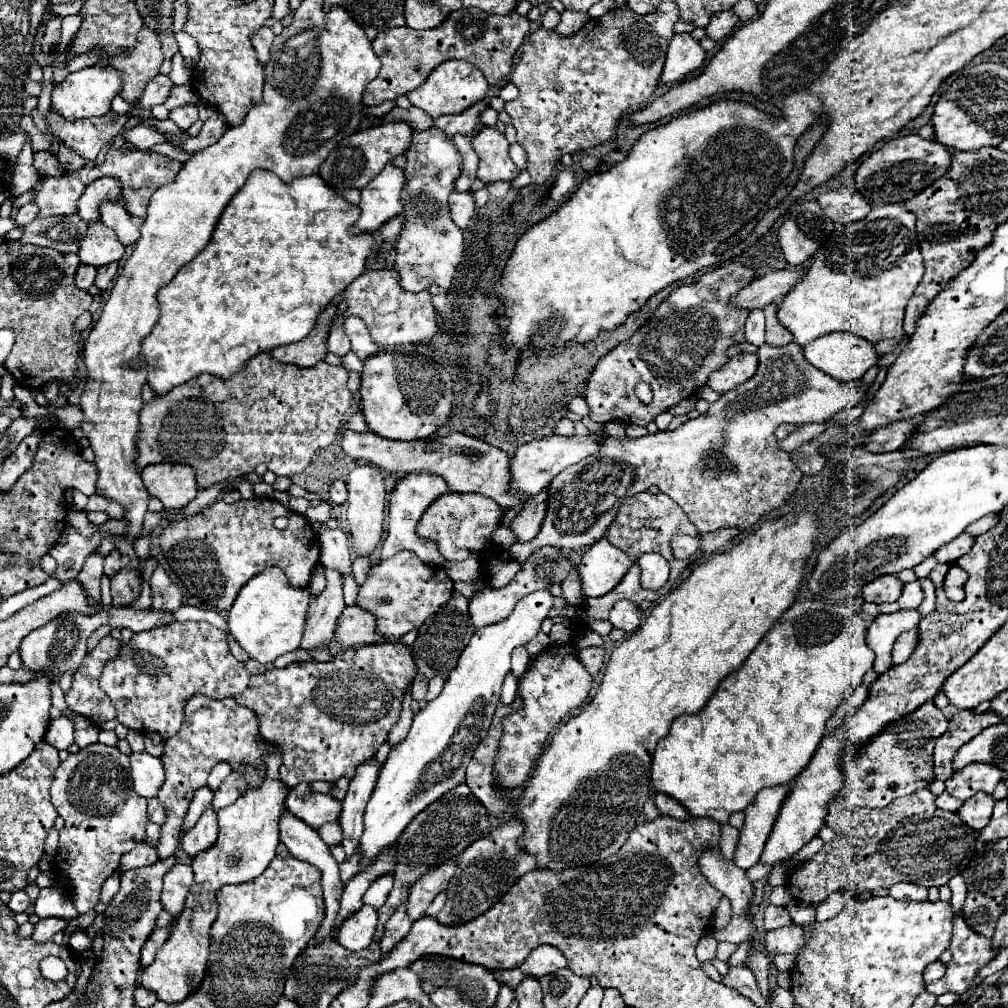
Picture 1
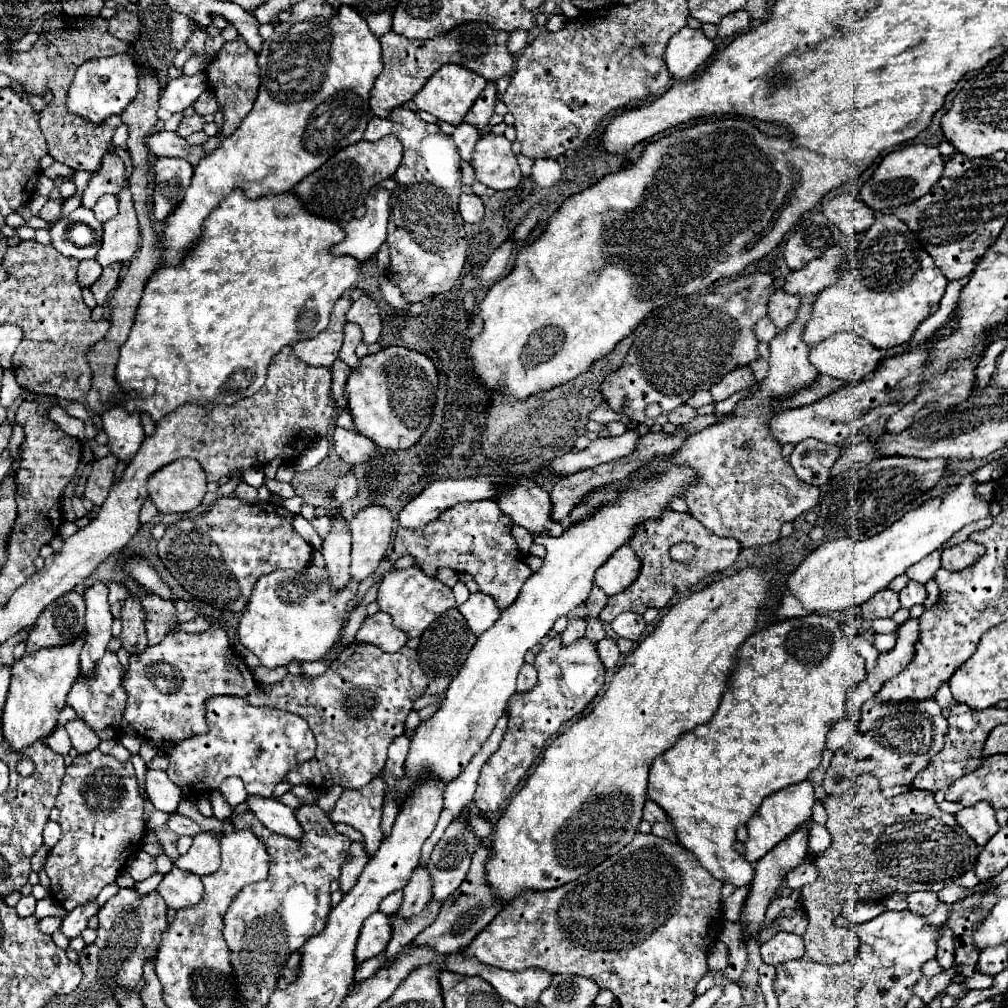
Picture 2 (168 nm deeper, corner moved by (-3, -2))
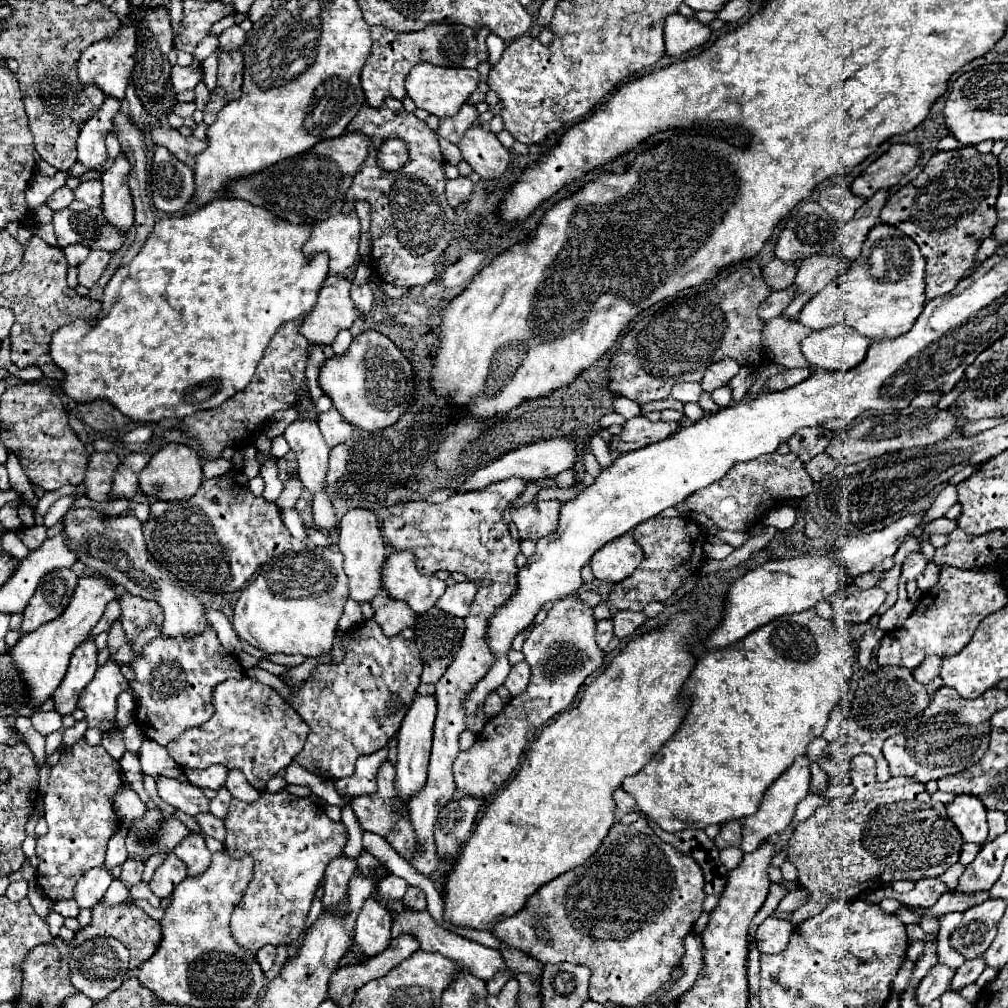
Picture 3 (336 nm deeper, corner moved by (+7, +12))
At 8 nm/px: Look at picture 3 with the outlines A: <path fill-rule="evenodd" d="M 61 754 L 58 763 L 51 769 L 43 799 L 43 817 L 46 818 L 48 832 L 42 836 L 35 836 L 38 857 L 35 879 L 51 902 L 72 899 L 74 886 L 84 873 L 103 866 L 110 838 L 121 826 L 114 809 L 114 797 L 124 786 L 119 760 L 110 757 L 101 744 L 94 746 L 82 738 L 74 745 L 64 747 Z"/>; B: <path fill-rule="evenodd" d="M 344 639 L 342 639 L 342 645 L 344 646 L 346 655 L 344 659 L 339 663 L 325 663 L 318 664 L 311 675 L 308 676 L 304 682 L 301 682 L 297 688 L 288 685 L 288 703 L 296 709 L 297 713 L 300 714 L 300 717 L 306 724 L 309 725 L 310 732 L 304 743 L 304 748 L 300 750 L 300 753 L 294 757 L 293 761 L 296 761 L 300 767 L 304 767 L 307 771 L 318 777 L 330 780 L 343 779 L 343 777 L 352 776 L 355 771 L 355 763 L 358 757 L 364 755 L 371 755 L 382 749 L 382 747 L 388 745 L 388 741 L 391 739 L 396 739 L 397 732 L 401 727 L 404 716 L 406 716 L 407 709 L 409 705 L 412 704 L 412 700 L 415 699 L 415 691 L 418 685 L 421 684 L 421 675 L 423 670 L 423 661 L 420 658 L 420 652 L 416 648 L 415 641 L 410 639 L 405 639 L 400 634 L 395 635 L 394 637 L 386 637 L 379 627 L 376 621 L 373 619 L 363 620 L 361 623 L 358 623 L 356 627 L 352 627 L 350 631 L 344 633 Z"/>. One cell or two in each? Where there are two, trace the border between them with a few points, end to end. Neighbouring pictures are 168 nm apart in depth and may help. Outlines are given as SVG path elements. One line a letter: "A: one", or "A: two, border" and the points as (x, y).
A: one
B: one

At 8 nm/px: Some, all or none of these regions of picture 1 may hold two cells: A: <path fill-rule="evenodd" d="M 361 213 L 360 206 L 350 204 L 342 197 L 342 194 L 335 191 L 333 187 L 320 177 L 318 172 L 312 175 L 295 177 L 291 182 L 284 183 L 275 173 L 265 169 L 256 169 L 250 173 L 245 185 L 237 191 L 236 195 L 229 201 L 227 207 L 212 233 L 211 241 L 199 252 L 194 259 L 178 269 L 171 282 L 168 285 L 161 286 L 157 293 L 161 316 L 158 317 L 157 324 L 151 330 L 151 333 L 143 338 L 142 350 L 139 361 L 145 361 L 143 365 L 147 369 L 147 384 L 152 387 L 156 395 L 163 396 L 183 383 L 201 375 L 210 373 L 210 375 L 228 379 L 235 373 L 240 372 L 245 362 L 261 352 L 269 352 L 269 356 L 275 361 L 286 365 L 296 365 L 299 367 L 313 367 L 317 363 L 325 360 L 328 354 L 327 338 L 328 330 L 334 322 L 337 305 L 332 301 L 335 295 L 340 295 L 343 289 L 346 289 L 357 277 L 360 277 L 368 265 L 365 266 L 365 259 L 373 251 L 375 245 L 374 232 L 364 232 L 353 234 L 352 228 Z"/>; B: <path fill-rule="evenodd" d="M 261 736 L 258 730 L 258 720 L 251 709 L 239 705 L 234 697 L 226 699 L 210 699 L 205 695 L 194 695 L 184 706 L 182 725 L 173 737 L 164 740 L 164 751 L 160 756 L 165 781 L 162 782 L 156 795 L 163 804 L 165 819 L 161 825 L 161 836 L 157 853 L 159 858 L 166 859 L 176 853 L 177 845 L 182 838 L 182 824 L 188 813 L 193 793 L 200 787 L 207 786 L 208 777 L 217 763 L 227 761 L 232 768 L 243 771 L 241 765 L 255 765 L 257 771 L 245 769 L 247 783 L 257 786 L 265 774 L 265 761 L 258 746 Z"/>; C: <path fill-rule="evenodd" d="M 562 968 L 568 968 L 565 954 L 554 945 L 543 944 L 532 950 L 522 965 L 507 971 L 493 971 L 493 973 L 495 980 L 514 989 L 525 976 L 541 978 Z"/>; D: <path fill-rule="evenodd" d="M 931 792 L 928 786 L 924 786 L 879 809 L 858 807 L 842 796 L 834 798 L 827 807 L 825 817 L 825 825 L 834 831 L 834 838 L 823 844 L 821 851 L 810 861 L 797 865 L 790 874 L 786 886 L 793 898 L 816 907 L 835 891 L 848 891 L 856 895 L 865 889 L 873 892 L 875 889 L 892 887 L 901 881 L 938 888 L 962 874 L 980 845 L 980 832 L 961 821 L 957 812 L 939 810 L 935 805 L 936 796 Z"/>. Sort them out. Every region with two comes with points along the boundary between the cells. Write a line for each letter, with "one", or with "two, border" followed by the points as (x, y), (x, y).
A: two, border (331, 303), (316, 317), (314, 325), (302, 338), (288, 344), (276, 346), (269, 352)
B: one
C: one
D: one

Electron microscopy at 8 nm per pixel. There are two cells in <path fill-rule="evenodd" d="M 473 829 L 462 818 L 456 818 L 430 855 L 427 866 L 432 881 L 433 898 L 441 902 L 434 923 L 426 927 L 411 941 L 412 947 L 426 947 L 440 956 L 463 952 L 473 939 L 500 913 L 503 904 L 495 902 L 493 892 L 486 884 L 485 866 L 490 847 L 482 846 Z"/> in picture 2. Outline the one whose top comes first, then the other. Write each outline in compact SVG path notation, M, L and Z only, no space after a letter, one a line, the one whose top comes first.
M456 818L448 825L444 834L436 843L432 855L430 855L430 861L427 863L432 881L433 898L436 901L443 902L448 899L466 880L472 856L481 847L481 843L482 840L476 837L473 829L462 818Z
M482 846L474 852L466 880L460 887L441 902L438 916L434 923L426 927L411 941L412 947L426 947L434 950L440 956L463 952L463 949L473 942L473 939L483 931L494 917L500 913L503 904L495 902L493 892L486 884L485 866L490 856L490 847Z

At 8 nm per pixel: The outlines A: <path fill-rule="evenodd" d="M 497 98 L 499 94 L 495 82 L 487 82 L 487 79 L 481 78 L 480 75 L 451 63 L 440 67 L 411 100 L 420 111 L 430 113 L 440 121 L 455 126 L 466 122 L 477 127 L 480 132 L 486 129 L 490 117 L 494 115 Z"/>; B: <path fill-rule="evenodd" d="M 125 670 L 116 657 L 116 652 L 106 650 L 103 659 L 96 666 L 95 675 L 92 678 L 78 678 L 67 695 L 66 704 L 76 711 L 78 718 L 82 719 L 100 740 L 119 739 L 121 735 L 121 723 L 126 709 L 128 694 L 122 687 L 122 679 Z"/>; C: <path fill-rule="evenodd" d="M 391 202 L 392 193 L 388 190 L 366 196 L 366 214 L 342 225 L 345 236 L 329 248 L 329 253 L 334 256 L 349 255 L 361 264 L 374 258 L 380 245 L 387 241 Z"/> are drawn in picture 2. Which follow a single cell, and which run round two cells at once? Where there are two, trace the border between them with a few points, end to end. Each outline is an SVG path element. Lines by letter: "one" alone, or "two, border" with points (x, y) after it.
A: two, border (487, 82), (478, 98), (465, 114), (464, 121)
B: one
C: one

